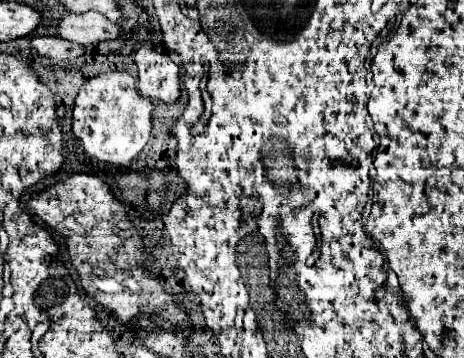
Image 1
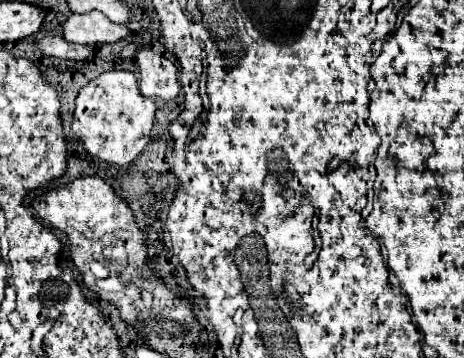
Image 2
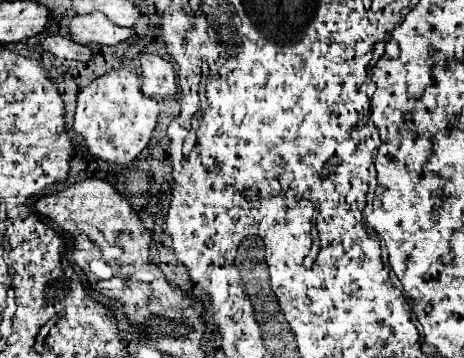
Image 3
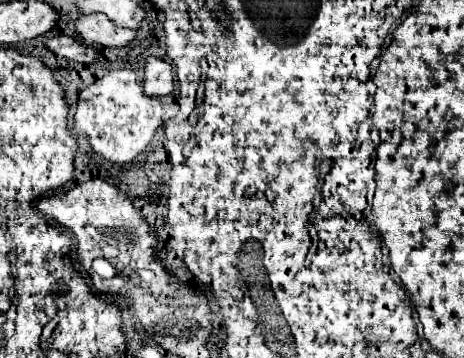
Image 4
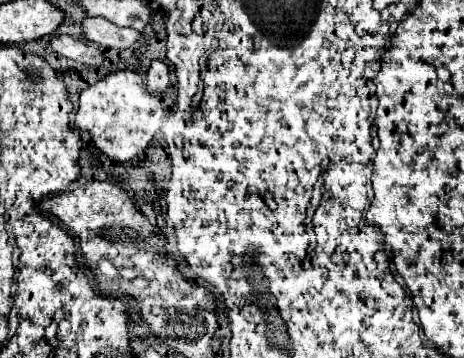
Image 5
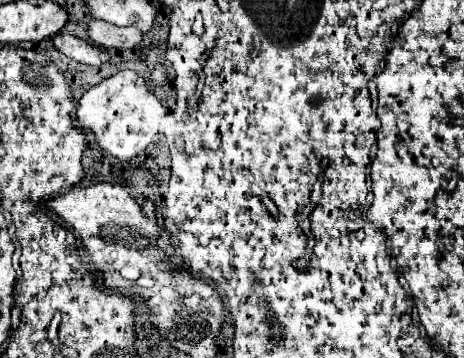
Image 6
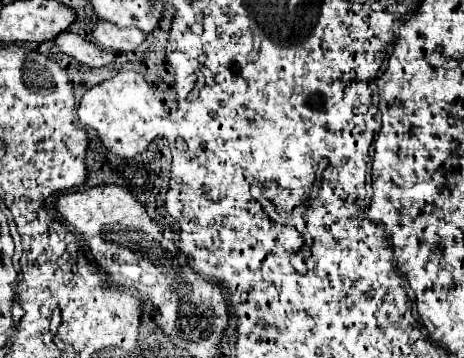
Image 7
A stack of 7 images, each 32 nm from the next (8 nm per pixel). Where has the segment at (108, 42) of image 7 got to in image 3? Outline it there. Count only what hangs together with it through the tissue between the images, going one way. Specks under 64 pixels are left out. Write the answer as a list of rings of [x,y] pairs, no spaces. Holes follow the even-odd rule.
[[[90,12],[84,16],[76,14],[74,18],[70,18],[68,24],[68,38],[74,40],[76,44],[86,44],[86,46],[120,44],[132,36],[134,36],[132,28],[116,26],[100,12]]]

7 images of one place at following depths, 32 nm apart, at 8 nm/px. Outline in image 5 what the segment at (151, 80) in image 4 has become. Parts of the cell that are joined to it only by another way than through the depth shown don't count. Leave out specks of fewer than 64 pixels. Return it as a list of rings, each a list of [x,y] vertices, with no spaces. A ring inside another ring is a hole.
[[[152,60],[152,64],[146,70],[146,90],[152,94],[166,92],[172,86],[170,76],[172,76],[172,72],[170,72],[168,64],[164,64],[160,60]]]

